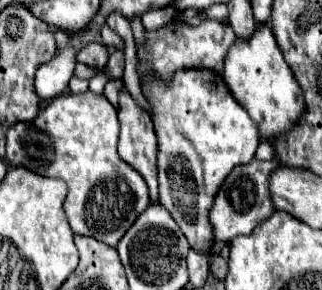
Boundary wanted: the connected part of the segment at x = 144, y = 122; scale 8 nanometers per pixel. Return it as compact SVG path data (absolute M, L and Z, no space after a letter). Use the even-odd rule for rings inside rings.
M123 86L119 90L119 156L131 164L137 172L141 172L141 176L145 178L145 182L149 184L149 194L153 204L157 202L157 138L155 138L155 130L153 130L153 122L151 116L147 114L147 110L143 110L139 106L139 102L129 94L129 90Z

